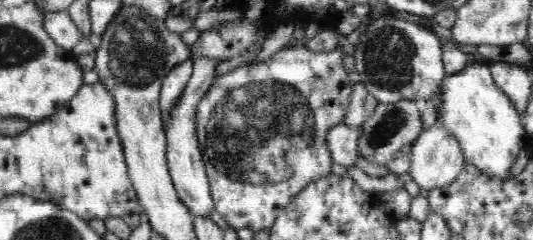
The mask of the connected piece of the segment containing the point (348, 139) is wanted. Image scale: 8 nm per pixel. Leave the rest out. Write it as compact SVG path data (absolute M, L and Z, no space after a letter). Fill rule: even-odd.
M347 124L333 125L327 133L327 146L331 150L331 158L335 163L344 167L357 166L359 161L359 135L360 127L351 127Z

